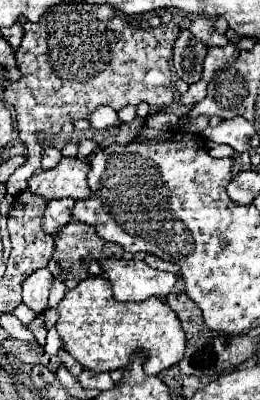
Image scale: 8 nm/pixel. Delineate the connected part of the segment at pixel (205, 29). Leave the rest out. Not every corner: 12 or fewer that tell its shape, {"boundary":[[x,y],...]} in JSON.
{"boundary":[[198,16],[190,32],[206,46],[226,46],[226,34],[216,32],[214,18]]}

